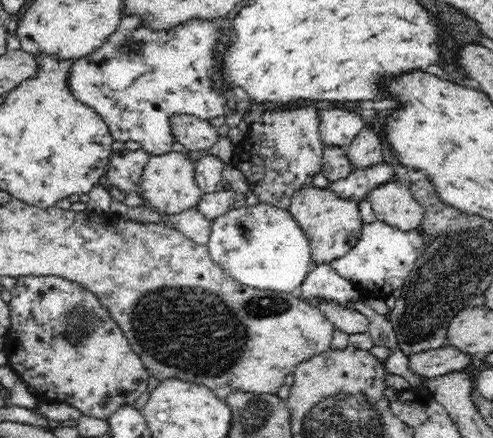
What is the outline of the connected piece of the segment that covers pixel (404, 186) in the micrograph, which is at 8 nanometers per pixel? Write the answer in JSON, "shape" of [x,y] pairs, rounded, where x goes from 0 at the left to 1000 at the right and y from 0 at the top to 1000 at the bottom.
{"shape":[[[791,411],[751,434],[738,454],[751,461],[767,505],[824,530],[852,521],[860,473],[840,454],[830,420]]]}

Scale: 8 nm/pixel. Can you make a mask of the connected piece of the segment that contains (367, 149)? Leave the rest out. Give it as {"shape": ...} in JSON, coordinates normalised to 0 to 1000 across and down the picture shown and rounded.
{"shape":[[[742,285],[702,333],[706,370],[714,372],[718,386],[753,381],[777,368],[775,336],[779,322],[775,315],[771,301],[763,301],[755,288]]]}

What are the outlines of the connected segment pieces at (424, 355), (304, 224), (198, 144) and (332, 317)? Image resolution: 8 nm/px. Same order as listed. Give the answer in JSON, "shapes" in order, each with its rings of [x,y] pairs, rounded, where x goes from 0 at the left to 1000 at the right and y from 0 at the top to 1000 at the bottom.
{"shapes":[[[[913,785],[836,808],[828,817],[832,842],[862,868],[909,854],[909,849],[939,847],[955,831],[955,813],[949,806]]],[[[635,420],[615,429],[592,452],[582,475],[600,509],[609,514],[629,555],[633,605],[671,600],[698,584],[730,548],[738,507],[730,498],[726,459],[694,454],[667,429],[641,427]]],[[[357,260],[345,269],[345,297],[355,324],[365,324],[377,342],[402,347],[430,338],[448,315],[426,276],[389,260]]],[[[645,687],[643,703],[667,731],[682,753],[706,765],[738,760],[748,753],[748,731],[742,721],[706,705],[677,687]]]]}

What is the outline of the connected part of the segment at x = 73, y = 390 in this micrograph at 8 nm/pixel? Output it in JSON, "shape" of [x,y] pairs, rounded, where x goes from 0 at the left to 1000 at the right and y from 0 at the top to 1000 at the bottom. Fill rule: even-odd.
{"shape":[[[41,630],[32,635],[32,646],[24,664],[20,664],[22,678],[16,689],[18,721],[22,724],[22,749],[8,767],[12,788],[8,797],[16,813],[16,833],[24,840],[26,849],[32,849],[41,865],[49,868],[53,879],[61,884],[81,911],[87,913],[114,913],[126,916],[150,932],[162,936],[168,947],[178,947],[191,954],[211,957],[235,941],[239,929],[270,925],[300,886],[302,852],[290,836],[288,822],[268,799],[262,788],[262,779],[235,742],[231,728],[221,721],[217,705],[205,696],[205,689],[183,664],[170,662],[170,655],[162,653],[162,646],[148,646],[130,632],[101,630]]]}

